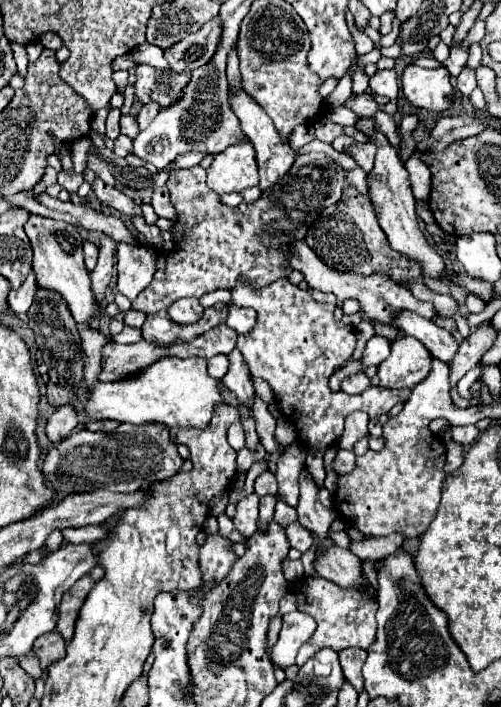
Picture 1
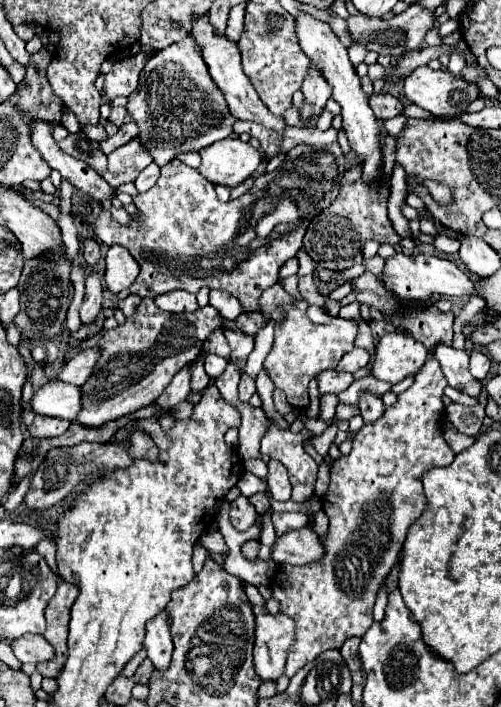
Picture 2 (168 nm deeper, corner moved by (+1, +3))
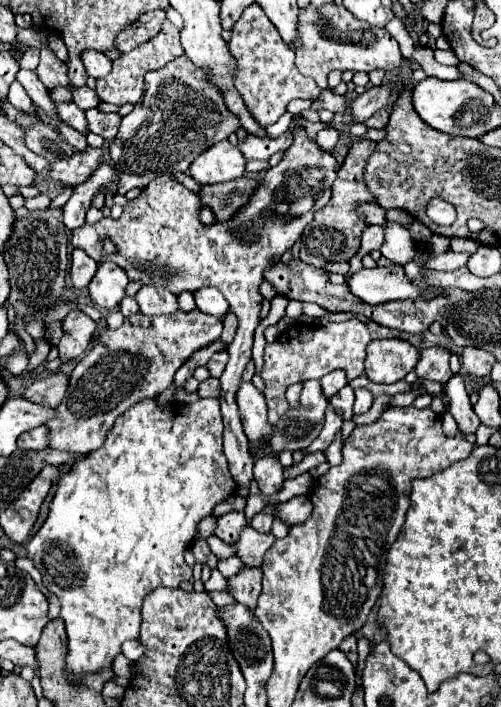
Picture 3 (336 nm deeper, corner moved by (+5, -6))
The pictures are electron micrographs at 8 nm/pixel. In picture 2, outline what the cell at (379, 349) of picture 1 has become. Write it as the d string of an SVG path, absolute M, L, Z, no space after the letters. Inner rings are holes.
M354 347L350 353L346 353L346 355L340 359L340 363L338 363L336 371L354 373L354 371L362 369L362 367L364 367L368 361L370 361L370 355L368 355L368 351L360 349L360 347Z

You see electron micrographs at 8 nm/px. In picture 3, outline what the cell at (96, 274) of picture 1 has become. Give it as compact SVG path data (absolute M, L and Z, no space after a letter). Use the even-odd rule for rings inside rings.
M72 310L64 318L64 336L58 344L60 358L64 362L80 358L86 352L94 330L96 330L96 322L92 318L88 318L82 310Z

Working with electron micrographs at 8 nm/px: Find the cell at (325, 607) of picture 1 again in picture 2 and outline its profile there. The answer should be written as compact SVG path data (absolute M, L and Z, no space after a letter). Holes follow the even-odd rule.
M436 359L426 361L416 373L410 389L398 395L398 401L384 411L384 415L374 423L364 423L362 429L354 435L352 451L346 457L340 457L330 467L330 487L322 497L322 511L326 513L330 525L328 533L322 539L326 555L318 563L306 567L292 567L282 563L276 577L272 579L272 597L280 603L280 613L290 615L296 623L294 643L288 649L286 659L286 677L292 679L298 669L308 661L316 659L326 649L340 649L348 637L362 637L372 621L372 607L376 595L386 581L390 569L398 563L398 553L406 539L410 523L418 519L424 511L424 487L422 473L432 467L446 467L454 461L454 451L442 437L444 421L444 387L446 377L440 371Z

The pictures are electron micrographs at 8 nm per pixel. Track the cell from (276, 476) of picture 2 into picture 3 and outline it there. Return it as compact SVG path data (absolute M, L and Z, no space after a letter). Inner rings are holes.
M266 458L256 460L254 464L254 478L266 496L274 496L282 490L284 484L284 468L278 462L278 458Z

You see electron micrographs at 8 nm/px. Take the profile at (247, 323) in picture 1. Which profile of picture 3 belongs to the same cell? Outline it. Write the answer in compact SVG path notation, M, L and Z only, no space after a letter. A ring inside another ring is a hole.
M200 288L196 294L196 306L204 314L212 314L216 318L224 318L228 308L226 308L226 298L216 290L216 288Z

